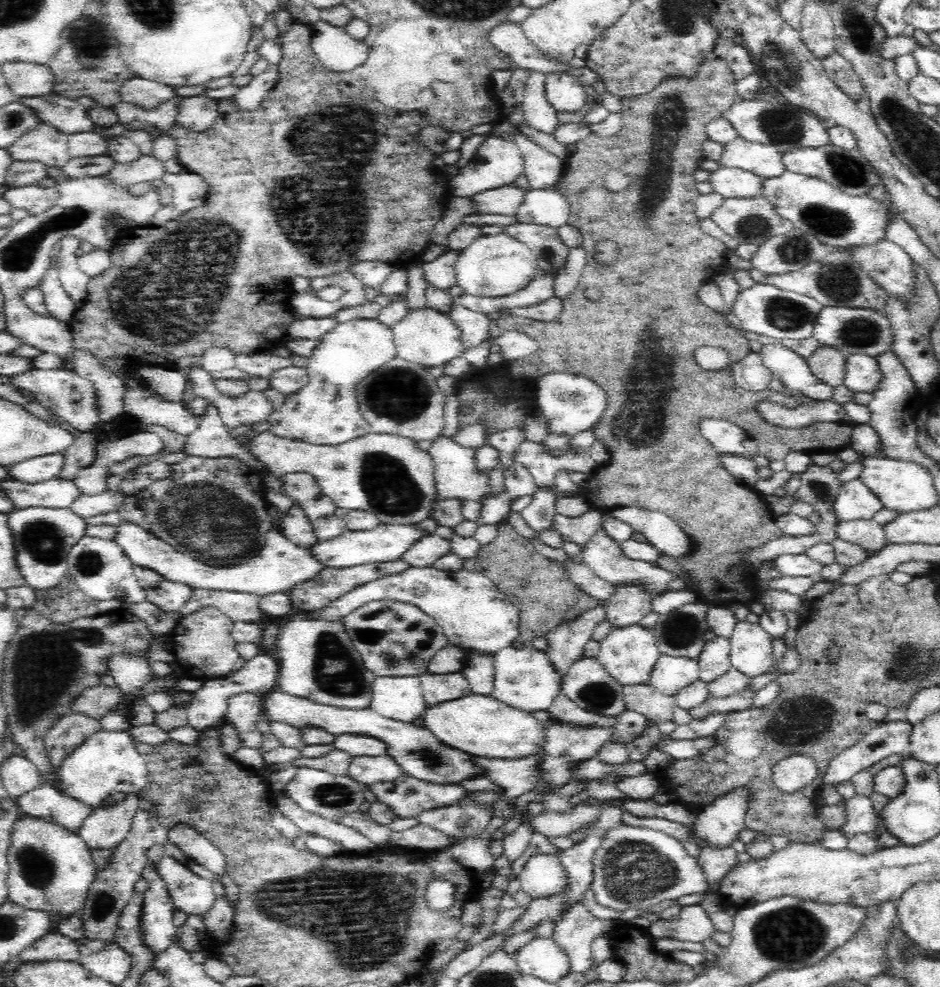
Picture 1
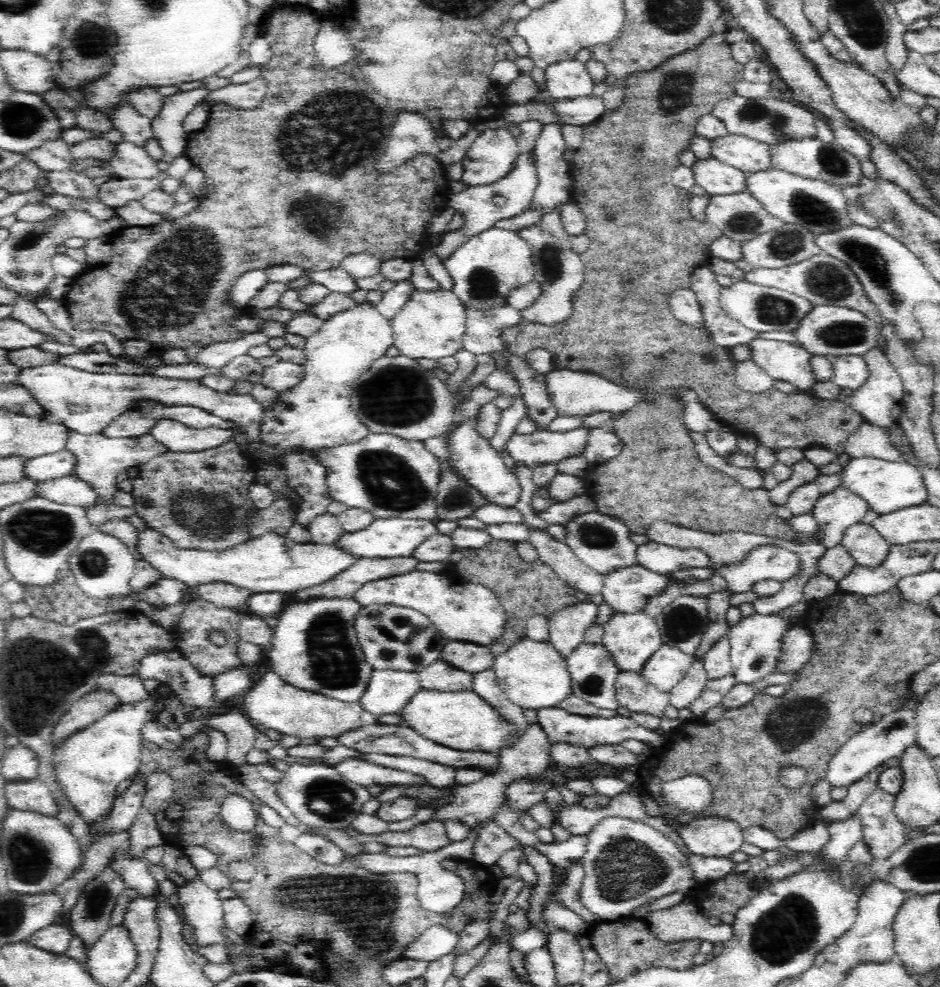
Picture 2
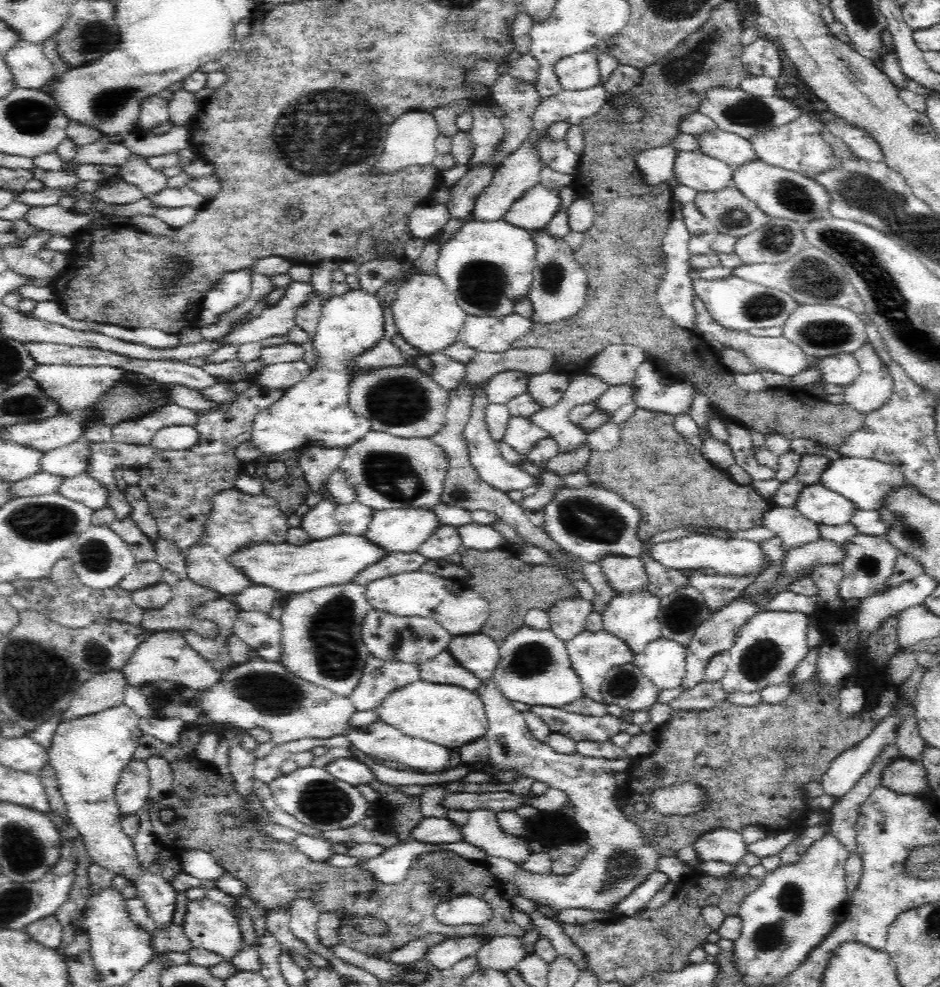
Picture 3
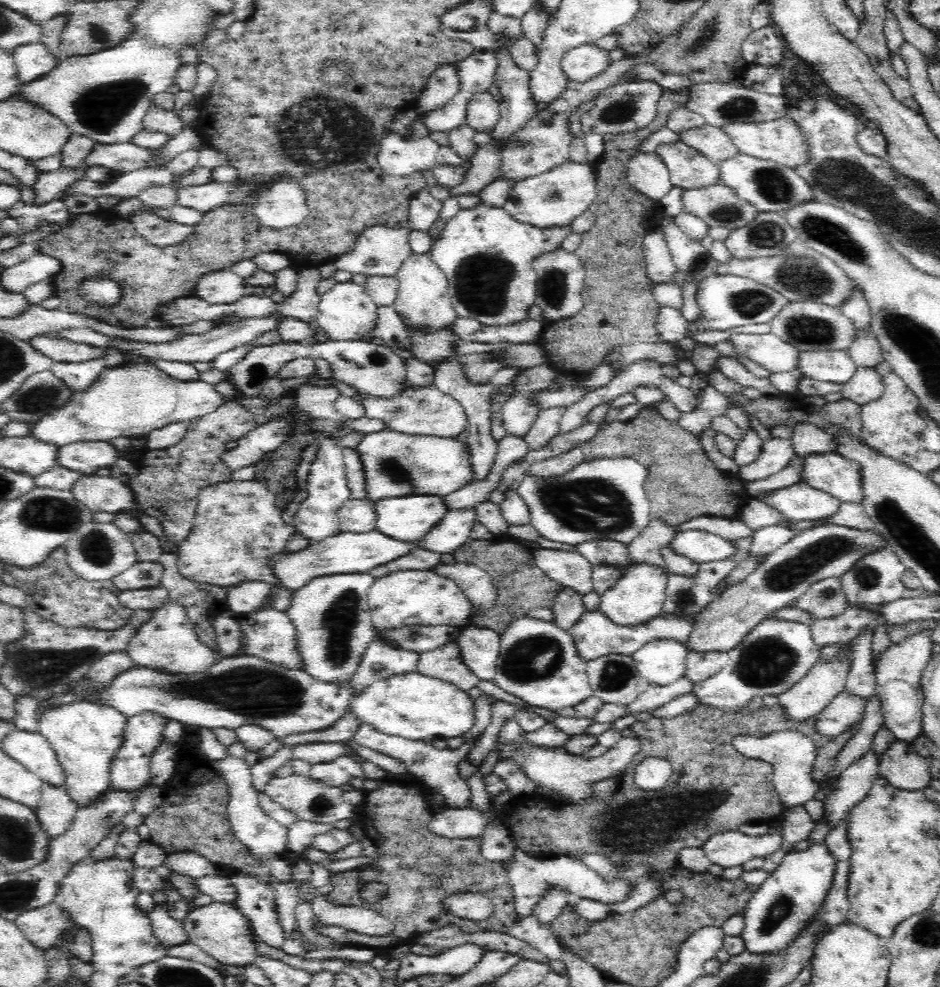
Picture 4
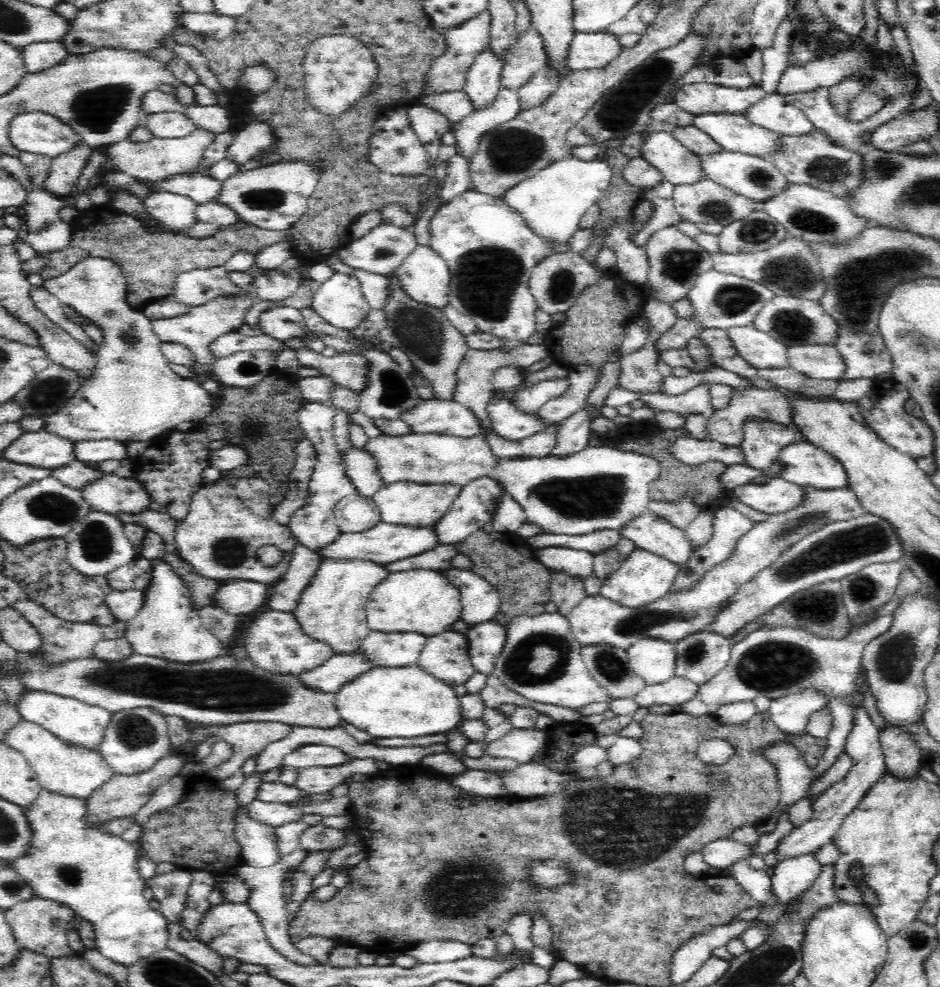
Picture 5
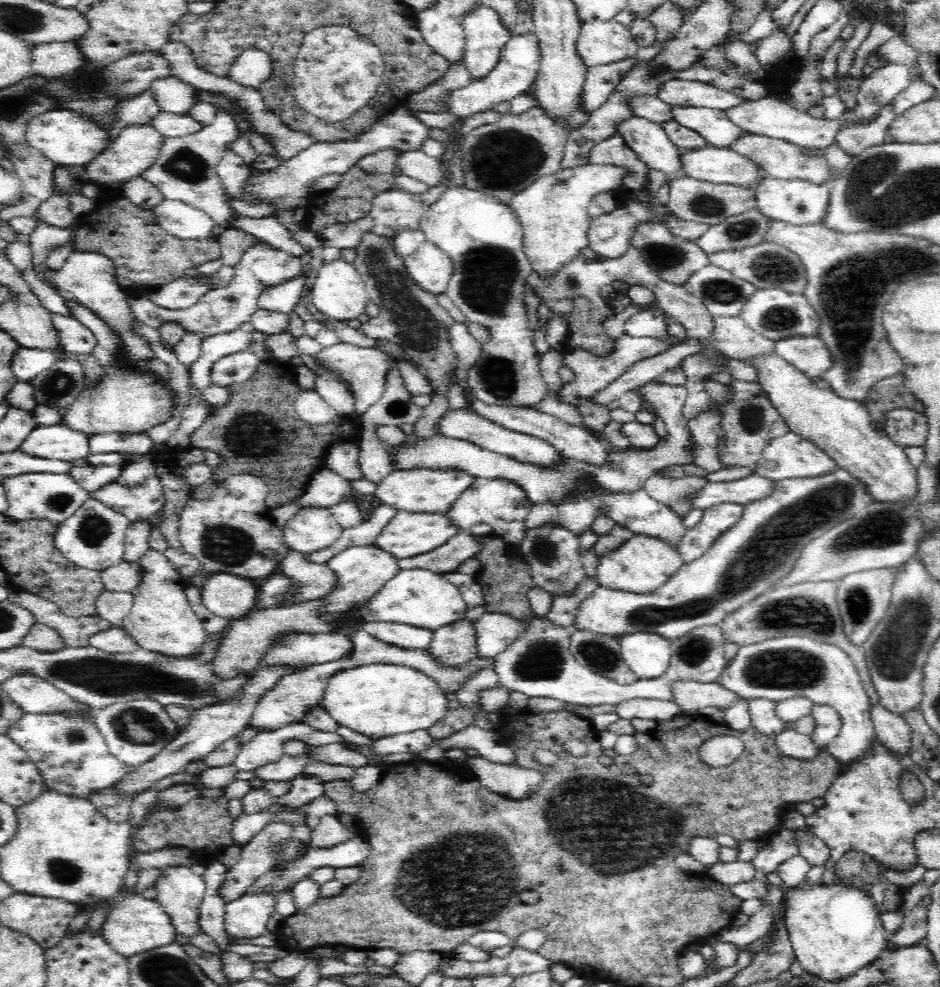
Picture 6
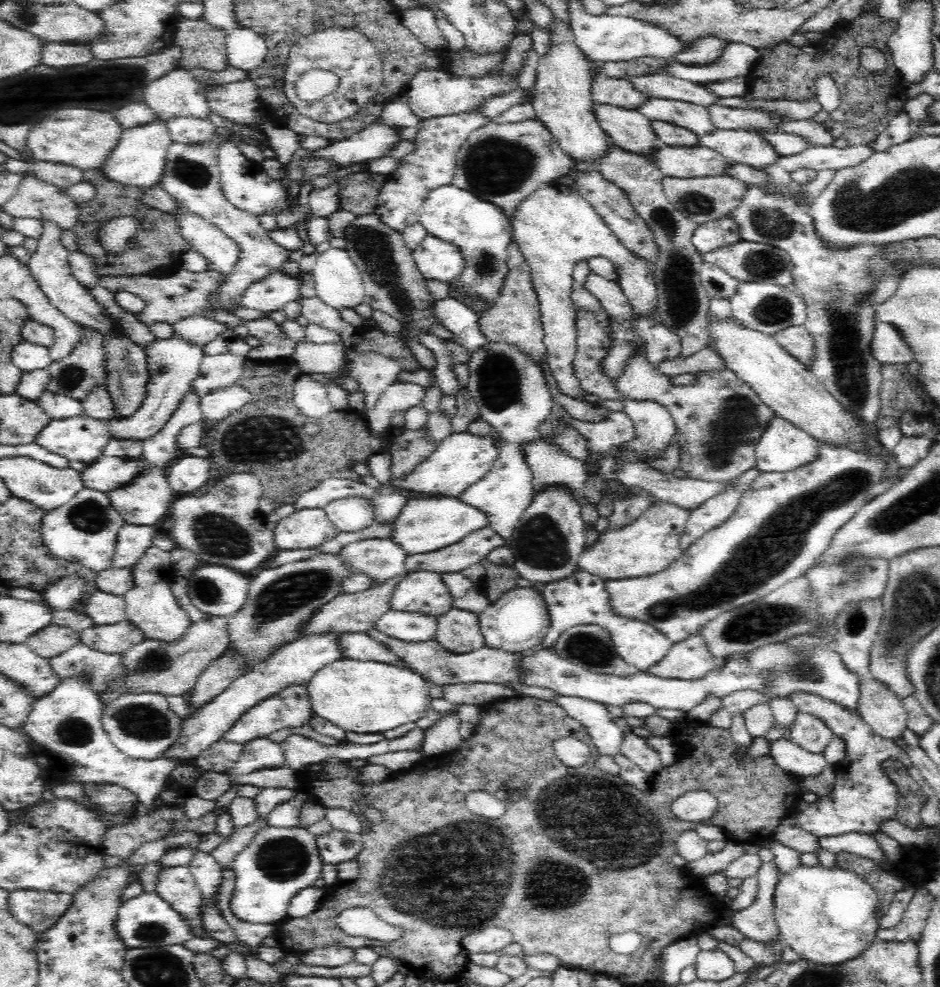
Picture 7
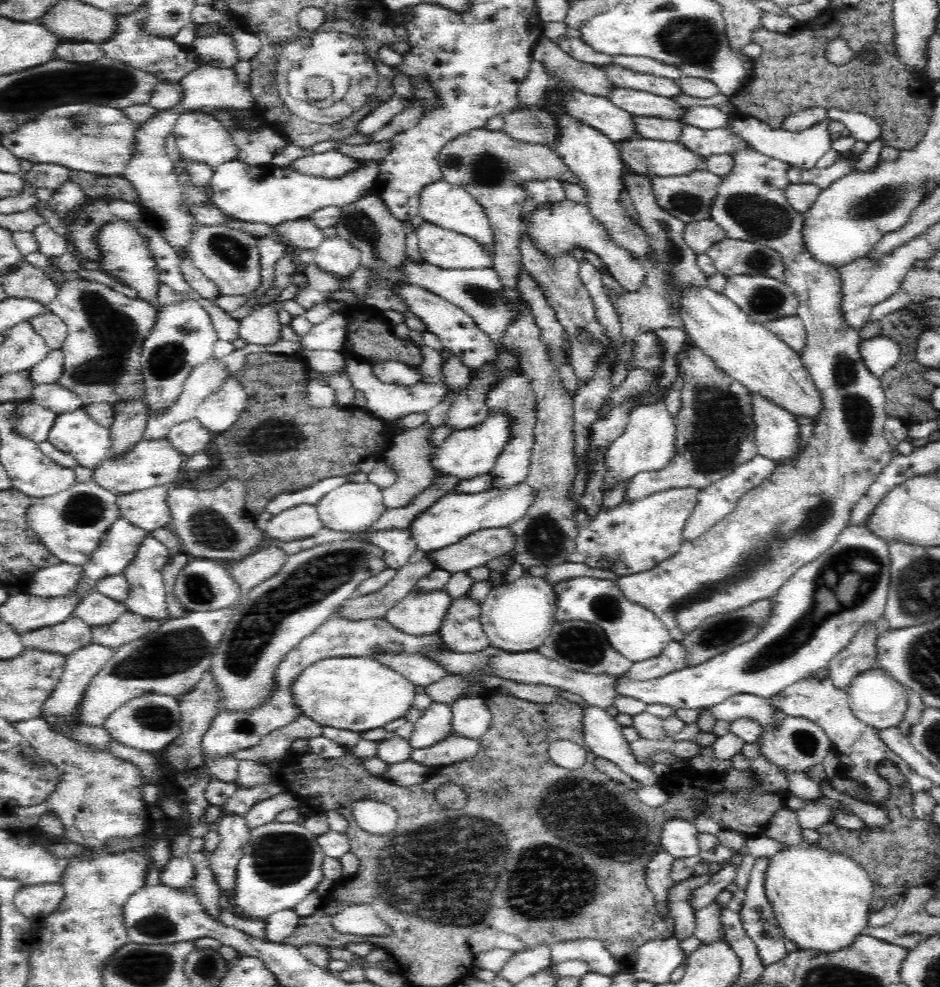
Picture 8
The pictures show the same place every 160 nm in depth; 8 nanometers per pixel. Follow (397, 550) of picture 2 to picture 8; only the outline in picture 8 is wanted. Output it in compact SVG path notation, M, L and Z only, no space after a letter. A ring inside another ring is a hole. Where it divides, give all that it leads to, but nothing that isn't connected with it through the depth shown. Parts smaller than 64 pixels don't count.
M501 412L489 414L482 424L449 434L431 458L432 470L440 475L450 475L456 481L472 481L480 475L489 474L508 437L509 420Z

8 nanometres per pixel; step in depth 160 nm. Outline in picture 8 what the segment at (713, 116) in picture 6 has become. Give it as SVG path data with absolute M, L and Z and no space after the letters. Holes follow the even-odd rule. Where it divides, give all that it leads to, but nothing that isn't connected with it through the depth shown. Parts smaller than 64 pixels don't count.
M620 87L614 88L608 98L635 116L666 118L682 125L686 122L684 118L688 114L688 107L678 104L672 98Z

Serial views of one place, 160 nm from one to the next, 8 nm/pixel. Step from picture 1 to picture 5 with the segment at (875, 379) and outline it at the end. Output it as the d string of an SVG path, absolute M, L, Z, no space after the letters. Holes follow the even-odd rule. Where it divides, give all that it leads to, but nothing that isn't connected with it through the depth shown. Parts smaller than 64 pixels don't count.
M834 345L788 347L789 365L818 380L841 381L846 376L846 361Z

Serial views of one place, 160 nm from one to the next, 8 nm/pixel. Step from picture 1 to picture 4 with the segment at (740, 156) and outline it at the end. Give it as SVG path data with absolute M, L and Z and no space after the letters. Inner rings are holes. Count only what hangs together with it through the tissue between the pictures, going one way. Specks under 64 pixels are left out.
M706 124L702 128L684 131L680 133L680 138L682 142L700 151L715 163L736 158L738 154L741 154L736 143L732 141L732 137L724 129L716 126Z

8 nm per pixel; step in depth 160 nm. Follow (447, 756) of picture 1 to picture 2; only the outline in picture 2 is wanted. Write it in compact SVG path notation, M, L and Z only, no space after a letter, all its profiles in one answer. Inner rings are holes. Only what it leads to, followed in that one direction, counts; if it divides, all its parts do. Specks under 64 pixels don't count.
M272 670L264 672L255 686L251 687L244 696L240 709L256 724L282 732L285 736L298 736L301 739L322 738L322 736L338 739L342 734L363 728L362 726L380 724L380 718L365 710L360 702L342 703L322 697L318 693L306 693L300 689L294 689L294 686L286 685L286 682Z

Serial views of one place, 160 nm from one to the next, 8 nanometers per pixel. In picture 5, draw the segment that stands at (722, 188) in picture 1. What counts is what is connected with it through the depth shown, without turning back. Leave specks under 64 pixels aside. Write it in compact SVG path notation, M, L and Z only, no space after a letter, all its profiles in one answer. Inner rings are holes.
M650 132L641 156L658 167L674 187L696 184L706 178L701 155L678 142L670 132Z

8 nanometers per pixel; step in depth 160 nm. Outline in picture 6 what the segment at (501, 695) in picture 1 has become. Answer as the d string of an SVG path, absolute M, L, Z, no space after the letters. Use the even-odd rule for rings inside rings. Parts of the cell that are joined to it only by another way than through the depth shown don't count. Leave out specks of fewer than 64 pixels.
M535 615L527 621L523 631L493 659L494 668L500 685L508 690L521 692L530 698L550 698L568 705L594 707L598 705L618 705L624 700L634 698L656 698L658 700L674 700L670 693L666 677L644 681L631 686L621 686L618 683L603 679L594 671L589 670L577 661L570 651L572 630L564 625L556 625L546 616Z

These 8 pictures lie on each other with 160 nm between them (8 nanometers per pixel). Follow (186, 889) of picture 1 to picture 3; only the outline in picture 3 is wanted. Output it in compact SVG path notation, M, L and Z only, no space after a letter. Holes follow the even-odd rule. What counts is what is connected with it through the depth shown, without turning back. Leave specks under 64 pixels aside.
M208 897L189 900L182 929L193 948L220 954L231 961L243 941L238 922L228 907Z

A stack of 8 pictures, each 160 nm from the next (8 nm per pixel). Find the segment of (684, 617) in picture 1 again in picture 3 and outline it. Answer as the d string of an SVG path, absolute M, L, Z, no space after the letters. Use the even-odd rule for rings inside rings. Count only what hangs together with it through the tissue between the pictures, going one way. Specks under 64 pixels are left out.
M682 588L659 602L661 637L686 647L692 642L696 628L706 622L710 614L697 588Z

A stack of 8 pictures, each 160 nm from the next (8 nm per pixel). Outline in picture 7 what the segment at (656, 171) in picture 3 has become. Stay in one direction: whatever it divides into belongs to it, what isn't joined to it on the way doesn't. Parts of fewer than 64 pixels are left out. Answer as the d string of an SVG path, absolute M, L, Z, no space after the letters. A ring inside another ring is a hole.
M550 182L528 194L514 212L514 239L518 250L524 256L531 270L531 277L541 306L541 324L543 327L547 363L562 394L600 406L600 401L588 401L585 390L576 378L573 362L576 354L577 310L570 294L574 279L572 273L579 261L592 257L604 257L616 267L617 282L621 286L633 314L652 316L658 312L658 282L652 277L652 268L644 260L630 253L628 249L610 231L610 228L598 216L588 203L585 192L579 183L564 186Z

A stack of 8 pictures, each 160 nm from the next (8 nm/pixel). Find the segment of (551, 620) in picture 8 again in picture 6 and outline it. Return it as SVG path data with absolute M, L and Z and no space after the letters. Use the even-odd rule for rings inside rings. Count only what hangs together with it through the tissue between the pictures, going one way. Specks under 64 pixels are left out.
M487 612L474 623L477 658L493 660L523 631L527 621Z

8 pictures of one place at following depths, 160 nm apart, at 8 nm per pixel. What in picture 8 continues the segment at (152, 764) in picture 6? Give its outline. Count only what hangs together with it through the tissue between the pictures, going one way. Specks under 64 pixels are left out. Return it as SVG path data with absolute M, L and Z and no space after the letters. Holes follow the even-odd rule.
M332 617L323 622L310 636L303 638L284 656L282 662L278 663L278 668L274 671L274 687L276 687L276 691L290 689L305 672L306 668L314 665L314 662L324 660L324 658L371 656L371 652L374 649L382 649L382 651L392 653L400 651L418 653L426 645L442 645L439 634L434 632L432 636L408 636L387 624L385 618L352 622L351 620L341 620L341 618Z

